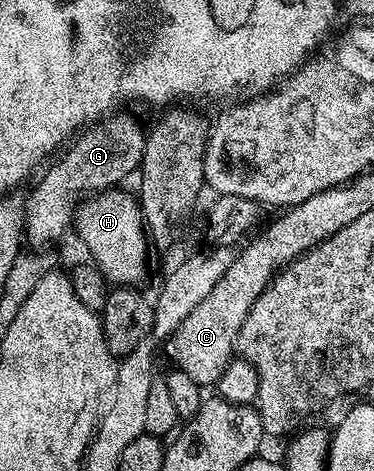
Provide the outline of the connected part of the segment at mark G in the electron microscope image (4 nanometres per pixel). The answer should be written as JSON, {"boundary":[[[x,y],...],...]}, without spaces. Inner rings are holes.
{"boundary":[[[108,116],[84,129],[62,151],[63,159],[60,162],[52,161],[42,171],[44,174],[38,175],[39,183],[32,188],[31,195],[25,198],[22,233],[26,245],[27,242],[31,245],[28,247],[47,248],[50,242],[57,241],[66,230],[72,229],[75,207],[84,196],[118,187],[122,178],[129,177],[131,173],[134,175],[140,169],[143,149],[147,143],[145,126],[143,130],[137,119],[119,117]]]}

